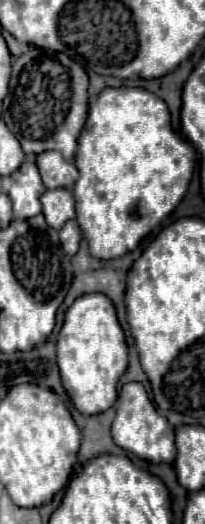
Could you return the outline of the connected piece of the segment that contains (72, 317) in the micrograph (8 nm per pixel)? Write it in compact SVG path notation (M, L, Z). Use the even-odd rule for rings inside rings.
M89 293L75 299L65 313L65 323L57 339L57 363L61 361L61 381L75 409L83 415L107 411L117 399L117 383L127 371L129 353L123 329L117 321L111 299L103 293Z

